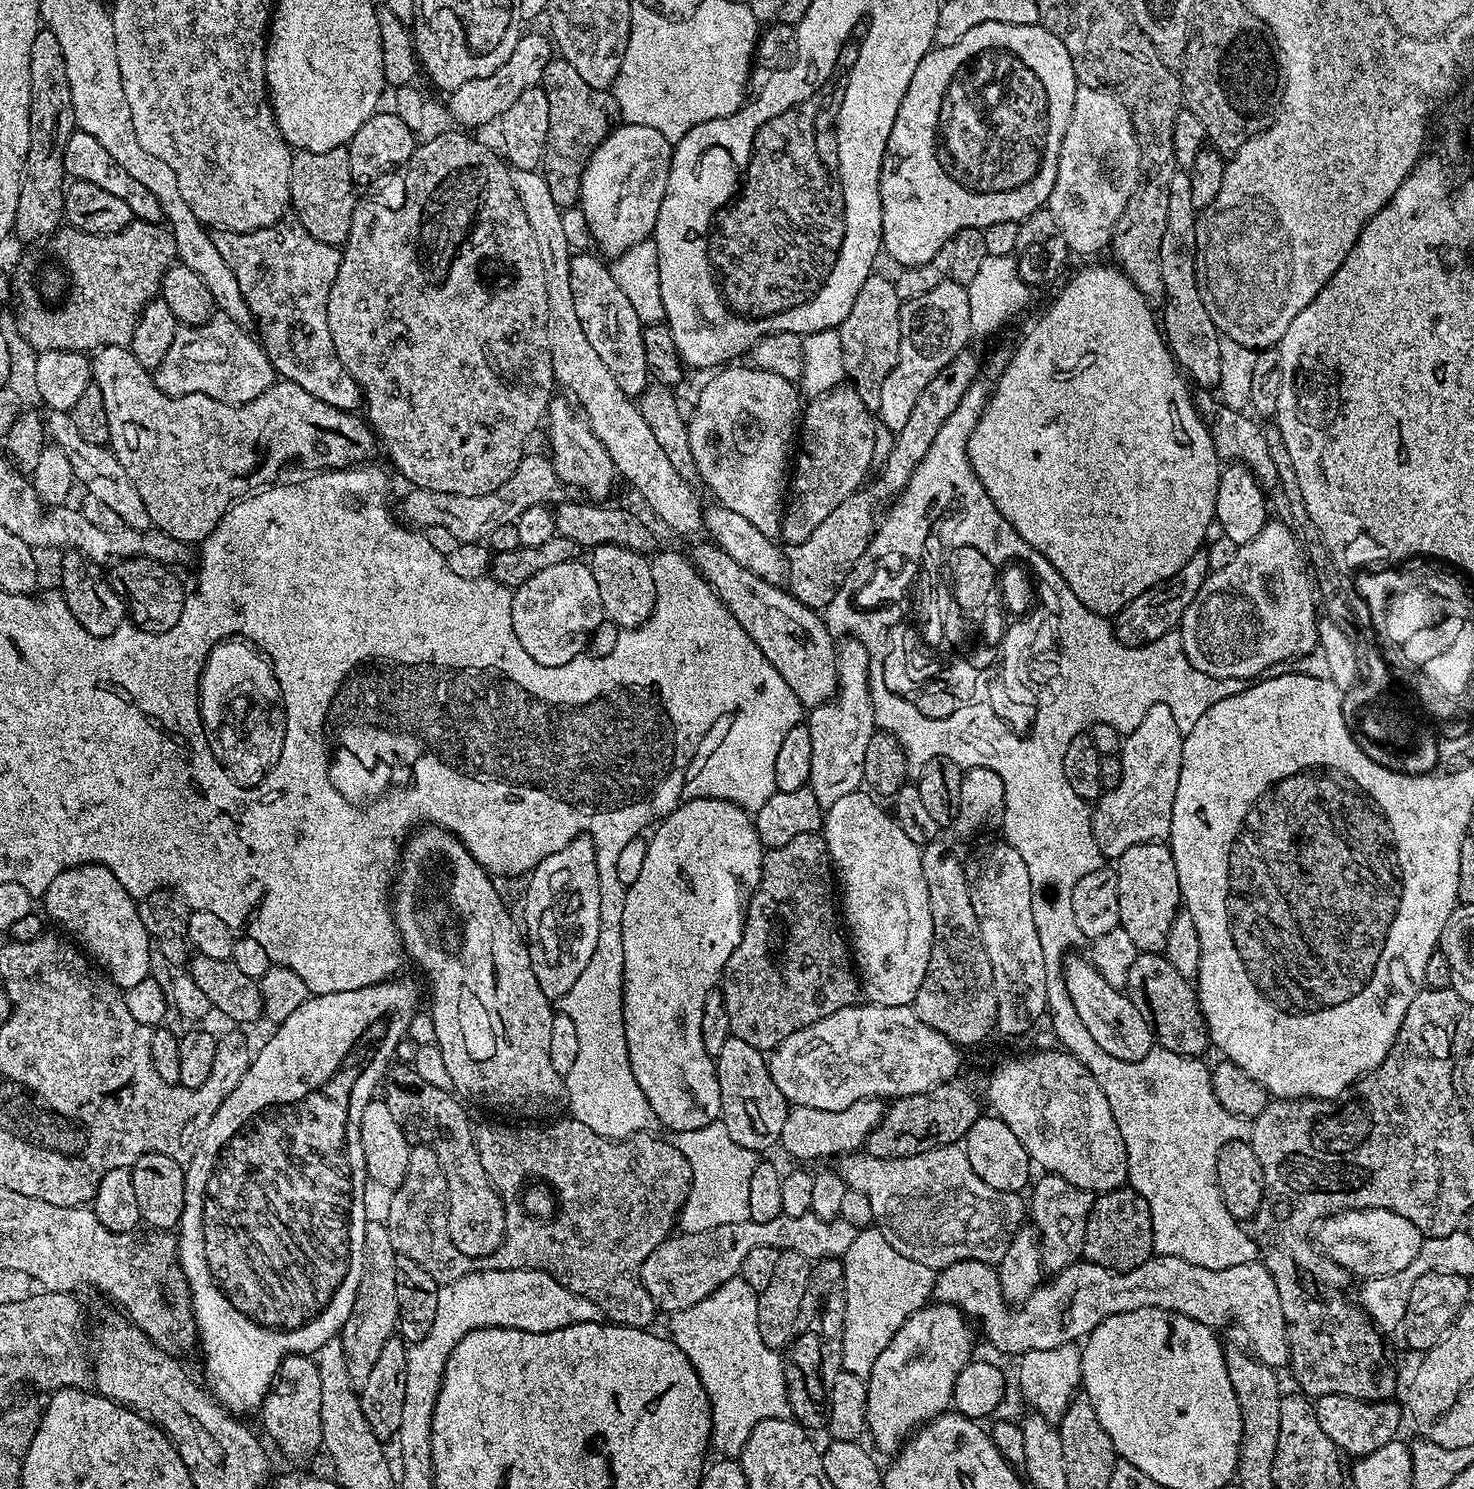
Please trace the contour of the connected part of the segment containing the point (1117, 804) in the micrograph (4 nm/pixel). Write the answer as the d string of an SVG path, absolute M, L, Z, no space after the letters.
M1155 704L1146 710L1146 718L1123 737L1118 753L1122 764L1122 778L1116 789L1105 791L1092 808L1092 829L1098 850L1105 858L1119 858L1130 846L1167 841L1174 810L1174 794L1178 790L1178 774L1182 770L1182 746L1185 733L1178 730L1170 706Z

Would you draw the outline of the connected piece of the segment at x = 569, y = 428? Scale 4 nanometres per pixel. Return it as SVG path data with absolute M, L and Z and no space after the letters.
M556 394L548 403L546 428L548 424L548 444L552 447L550 459L556 468L556 476L561 485L577 488L589 501L604 502L612 492L612 482L618 473L610 454L598 440L597 434L591 429L590 422L578 414L578 408L567 395Z

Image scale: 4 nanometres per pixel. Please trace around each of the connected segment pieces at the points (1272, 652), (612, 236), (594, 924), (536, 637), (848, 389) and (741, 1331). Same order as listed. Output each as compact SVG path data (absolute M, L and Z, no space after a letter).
M1269 519L1253 540L1237 547L1234 558L1228 565L1222 566L1222 570L1217 572L1209 571L1198 594L1190 606L1186 606L1180 619L1178 631L1182 650L1190 666L1194 666L1194 670L1202 670L1202 674L1245 682L1263 677L1269 670L1275 669L1272 668L1275 664L1284 664L1287 660L1299 661L1317 647L1317 603L1314 584L1296 536L1285 526L1283 520Z
M620 124L595 148L580 183L578 207L587 231L610 253L620 255L654 231L672 165L673 141L641 124Z
M585 834L574 838L562 846L562 850L542 858L527 880L522 932L526 937L530 966L534 966L534 978L538 978L542 994L556 1002L574 986L574 982L578 982L578 978L582 978L582 970L590 966L590 958L594 958L598 946L602 890L598 882L596 847L591 836Z
M579 559L538 570L534 578L512 593L514 634L518 634L522 650L542 666L562 666L562 662L581 655L589 647L594 629L605 620L594 574Z
M837 386L821 396L813 396L803 405L802 419L798 424L798 447L794 452L794 463L790 468L790 495L784 506L784 517L780 520L779 539L791 546L806 542L822 521L828 517L846 498L859 491L865 483L864 475L872 464L872 454L876 450L876 427L873 413L858 398L851 386Z
M739 1278L728 1280L712 1295L702 1302L690 1306L681 1312L671 1313L672 1332L670 1339L679 1346L682 1354L690 1358L698 1378L712 1403L712 1438L713 1449L720 1451L724 1458L739 1457L742 1446L746 1446L746 1438L766 1418L785 1418L788 1410L788 1383L784 1381L785 1365L777 1349L766 1346L762 1342L762 1334L758 1334L758 1302L757 1293L744 1280Z

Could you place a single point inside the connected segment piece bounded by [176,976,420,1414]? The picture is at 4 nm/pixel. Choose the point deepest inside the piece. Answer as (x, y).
(271, 1241)

